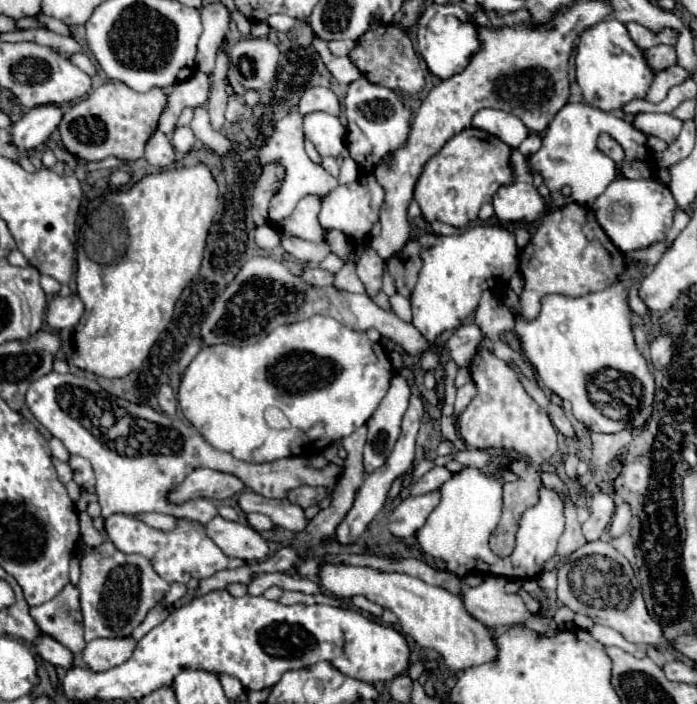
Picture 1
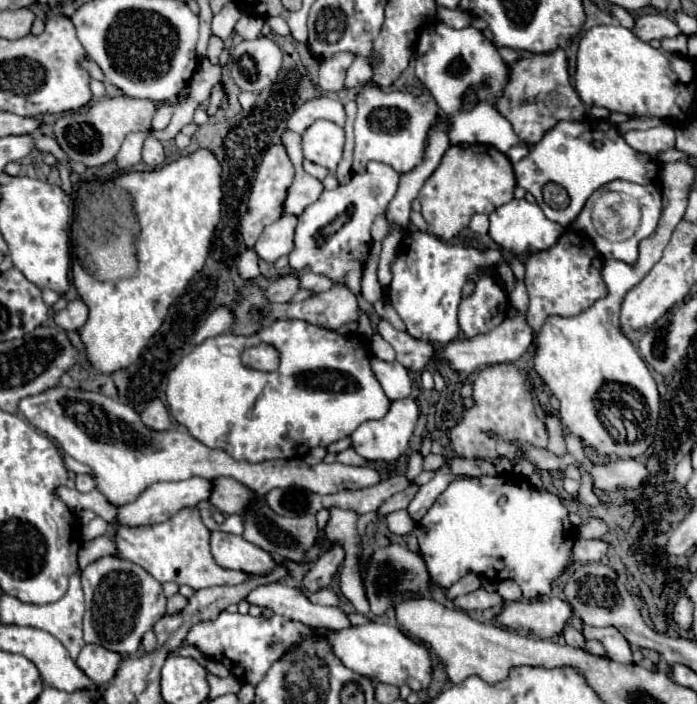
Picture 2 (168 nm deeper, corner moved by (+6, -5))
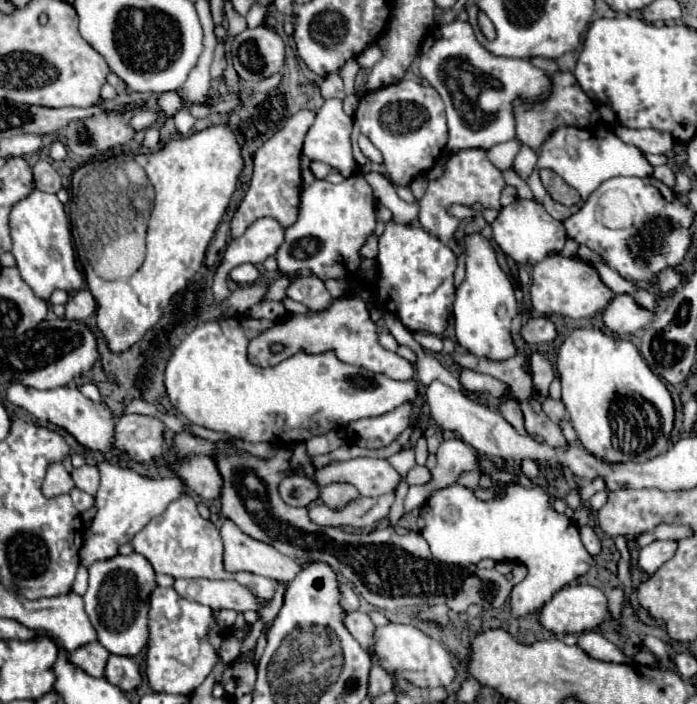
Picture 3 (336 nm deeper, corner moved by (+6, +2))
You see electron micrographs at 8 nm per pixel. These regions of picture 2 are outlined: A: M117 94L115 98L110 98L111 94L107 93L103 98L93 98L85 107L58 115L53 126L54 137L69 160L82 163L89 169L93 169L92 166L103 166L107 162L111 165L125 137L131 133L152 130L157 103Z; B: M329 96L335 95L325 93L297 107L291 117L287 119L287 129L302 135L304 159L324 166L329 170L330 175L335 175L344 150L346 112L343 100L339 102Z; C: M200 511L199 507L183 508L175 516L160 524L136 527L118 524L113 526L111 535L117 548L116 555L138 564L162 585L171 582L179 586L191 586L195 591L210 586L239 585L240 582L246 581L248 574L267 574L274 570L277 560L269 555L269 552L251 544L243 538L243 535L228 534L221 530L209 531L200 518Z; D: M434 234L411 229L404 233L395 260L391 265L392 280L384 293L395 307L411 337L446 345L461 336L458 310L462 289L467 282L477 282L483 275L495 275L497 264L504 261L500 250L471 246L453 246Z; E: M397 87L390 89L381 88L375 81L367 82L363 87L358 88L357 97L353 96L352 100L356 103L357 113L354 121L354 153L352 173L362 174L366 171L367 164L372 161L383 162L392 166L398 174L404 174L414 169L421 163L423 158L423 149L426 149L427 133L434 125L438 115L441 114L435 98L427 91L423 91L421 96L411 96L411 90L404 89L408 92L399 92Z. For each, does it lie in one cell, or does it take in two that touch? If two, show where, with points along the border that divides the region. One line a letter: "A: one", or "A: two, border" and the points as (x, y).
A: one
B: two, border (343, 127), (329, 119), (319, 118), (313, 121), (302, 134)
C: two, border (210, 531), (209, 549), (214, 559), (223, 567), (237, 569), (247, 574)
D: one
E: one

